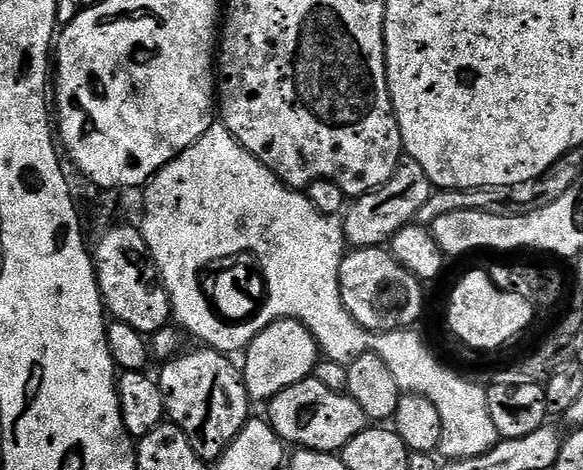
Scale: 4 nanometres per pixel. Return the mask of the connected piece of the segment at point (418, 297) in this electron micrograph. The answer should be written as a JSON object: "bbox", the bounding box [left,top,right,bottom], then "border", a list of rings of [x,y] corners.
{"bbox":[340,247,425,332],"border":[[[383,247],[357,248],[345,255],[340,264],[340,293],[346,310],[371,332],[399,332],[412,324],[424,312],[425,285],[410,274]]]}

